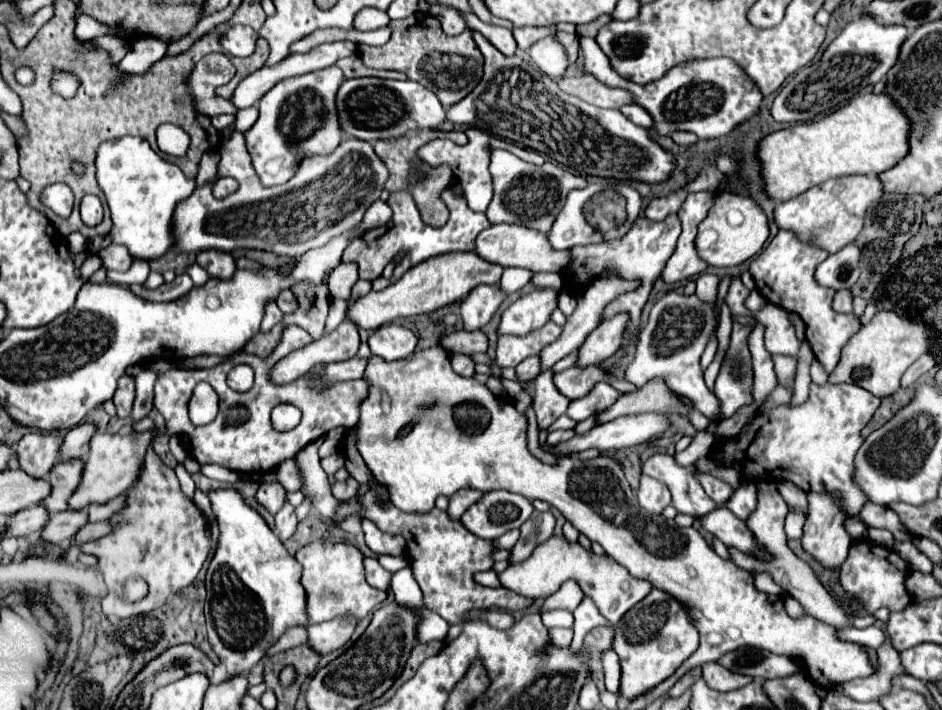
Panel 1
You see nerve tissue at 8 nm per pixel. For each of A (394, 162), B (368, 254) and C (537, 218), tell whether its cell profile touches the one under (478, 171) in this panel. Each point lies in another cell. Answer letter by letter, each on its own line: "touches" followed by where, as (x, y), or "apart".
A: touches (425, 145)
B: touches (470, 206)
C: touches (491, 174)

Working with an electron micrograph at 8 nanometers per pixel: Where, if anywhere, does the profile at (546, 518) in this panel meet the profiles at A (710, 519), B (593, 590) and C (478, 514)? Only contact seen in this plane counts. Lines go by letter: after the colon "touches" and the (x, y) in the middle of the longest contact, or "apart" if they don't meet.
A: apart
B: touches (532, 551)
C: touches (527, 519)

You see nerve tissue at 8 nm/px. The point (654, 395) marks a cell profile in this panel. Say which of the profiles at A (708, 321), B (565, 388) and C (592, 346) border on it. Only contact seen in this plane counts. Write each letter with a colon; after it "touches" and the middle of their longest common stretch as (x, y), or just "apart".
A: touches (662, 381)
B: touches (631, 391)
C: apart

